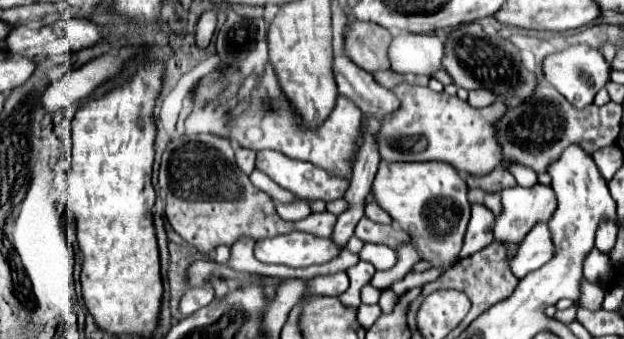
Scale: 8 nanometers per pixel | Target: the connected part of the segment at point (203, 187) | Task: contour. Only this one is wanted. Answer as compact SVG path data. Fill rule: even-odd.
M185 134L171 140L161 158L159 188L165 188L165 216L171 228L203 254L221 244L231 246L239 236L261 240L301 230L319 238L329 238L337 220L331 212L309 214L299 222L281 220L275 212L273 200L265 192L257 190L249 182L249 176L241 174L237 168L229 140L215 134Z

